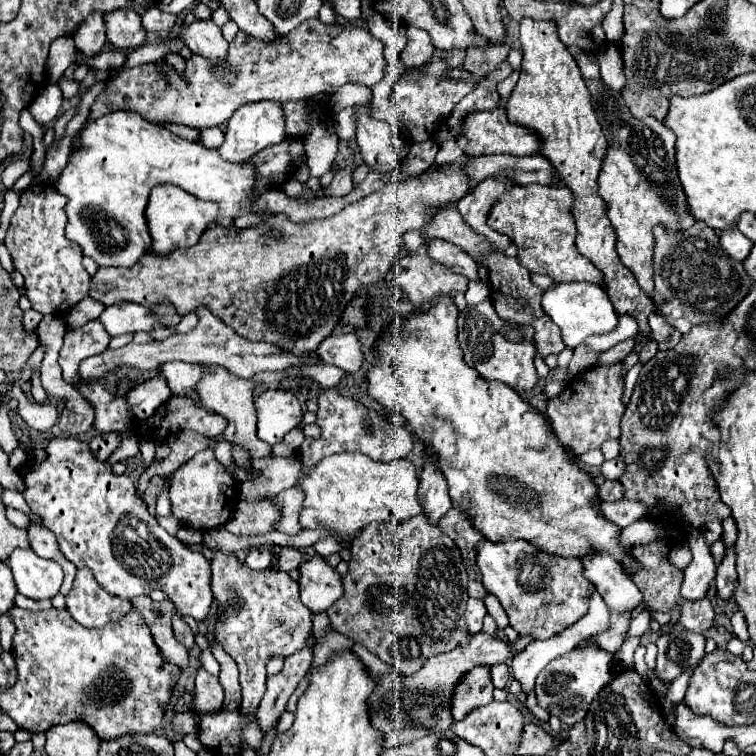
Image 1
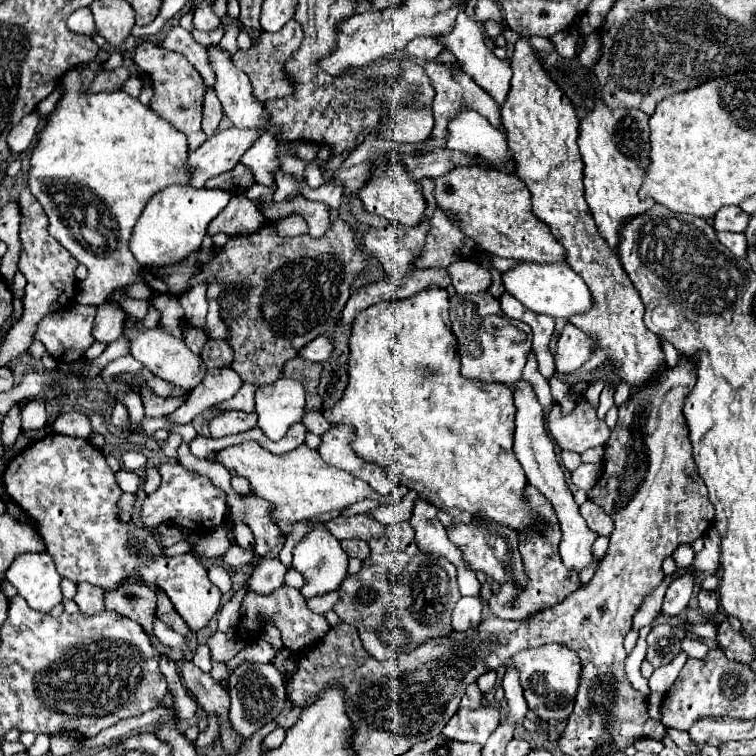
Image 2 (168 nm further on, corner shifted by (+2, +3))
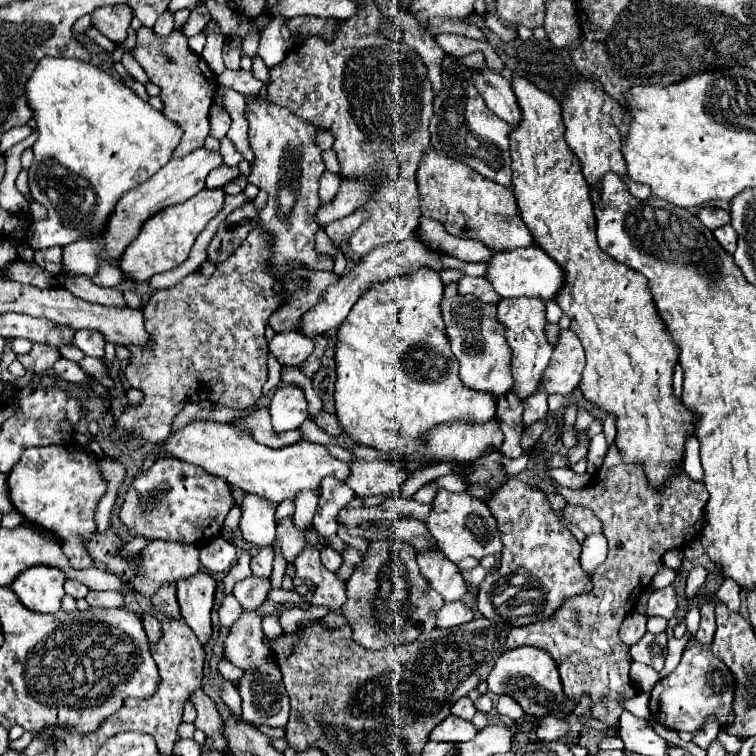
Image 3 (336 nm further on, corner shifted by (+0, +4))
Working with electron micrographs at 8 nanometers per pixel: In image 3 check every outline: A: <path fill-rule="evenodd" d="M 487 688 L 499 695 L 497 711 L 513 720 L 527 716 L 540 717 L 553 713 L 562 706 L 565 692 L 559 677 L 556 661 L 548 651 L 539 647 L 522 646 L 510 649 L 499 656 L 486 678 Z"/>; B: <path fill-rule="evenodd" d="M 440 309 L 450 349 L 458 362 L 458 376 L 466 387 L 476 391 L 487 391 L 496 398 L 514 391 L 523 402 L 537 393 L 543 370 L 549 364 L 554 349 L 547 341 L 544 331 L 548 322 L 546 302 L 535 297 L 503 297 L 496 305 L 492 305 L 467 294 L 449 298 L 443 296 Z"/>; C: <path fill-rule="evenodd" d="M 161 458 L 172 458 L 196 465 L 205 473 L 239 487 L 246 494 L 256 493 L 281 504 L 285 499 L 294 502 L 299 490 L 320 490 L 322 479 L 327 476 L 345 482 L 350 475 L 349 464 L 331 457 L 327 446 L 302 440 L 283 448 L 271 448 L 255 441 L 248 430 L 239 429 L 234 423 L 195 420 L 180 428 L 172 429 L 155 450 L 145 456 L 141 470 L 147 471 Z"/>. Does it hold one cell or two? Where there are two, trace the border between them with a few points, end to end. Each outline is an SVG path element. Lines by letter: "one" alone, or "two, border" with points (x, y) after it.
A: two, border (500, 696), (510, 696), (525, 713)
B: two, border (496, 305), (495, 317), (504, 326), (505, 340), (511, 350), (510, 370), (513, 390)
C: one

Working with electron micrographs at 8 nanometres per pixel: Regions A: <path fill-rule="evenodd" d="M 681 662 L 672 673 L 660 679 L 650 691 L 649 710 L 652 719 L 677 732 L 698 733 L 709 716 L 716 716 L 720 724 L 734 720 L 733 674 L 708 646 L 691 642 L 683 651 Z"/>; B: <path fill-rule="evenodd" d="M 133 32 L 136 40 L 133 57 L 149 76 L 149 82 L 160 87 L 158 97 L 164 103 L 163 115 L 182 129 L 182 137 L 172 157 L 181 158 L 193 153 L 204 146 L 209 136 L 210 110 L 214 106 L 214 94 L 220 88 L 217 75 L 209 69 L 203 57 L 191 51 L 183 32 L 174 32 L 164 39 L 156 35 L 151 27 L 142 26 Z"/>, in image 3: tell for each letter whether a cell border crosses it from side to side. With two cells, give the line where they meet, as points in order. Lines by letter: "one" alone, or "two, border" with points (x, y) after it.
A: one
B: one

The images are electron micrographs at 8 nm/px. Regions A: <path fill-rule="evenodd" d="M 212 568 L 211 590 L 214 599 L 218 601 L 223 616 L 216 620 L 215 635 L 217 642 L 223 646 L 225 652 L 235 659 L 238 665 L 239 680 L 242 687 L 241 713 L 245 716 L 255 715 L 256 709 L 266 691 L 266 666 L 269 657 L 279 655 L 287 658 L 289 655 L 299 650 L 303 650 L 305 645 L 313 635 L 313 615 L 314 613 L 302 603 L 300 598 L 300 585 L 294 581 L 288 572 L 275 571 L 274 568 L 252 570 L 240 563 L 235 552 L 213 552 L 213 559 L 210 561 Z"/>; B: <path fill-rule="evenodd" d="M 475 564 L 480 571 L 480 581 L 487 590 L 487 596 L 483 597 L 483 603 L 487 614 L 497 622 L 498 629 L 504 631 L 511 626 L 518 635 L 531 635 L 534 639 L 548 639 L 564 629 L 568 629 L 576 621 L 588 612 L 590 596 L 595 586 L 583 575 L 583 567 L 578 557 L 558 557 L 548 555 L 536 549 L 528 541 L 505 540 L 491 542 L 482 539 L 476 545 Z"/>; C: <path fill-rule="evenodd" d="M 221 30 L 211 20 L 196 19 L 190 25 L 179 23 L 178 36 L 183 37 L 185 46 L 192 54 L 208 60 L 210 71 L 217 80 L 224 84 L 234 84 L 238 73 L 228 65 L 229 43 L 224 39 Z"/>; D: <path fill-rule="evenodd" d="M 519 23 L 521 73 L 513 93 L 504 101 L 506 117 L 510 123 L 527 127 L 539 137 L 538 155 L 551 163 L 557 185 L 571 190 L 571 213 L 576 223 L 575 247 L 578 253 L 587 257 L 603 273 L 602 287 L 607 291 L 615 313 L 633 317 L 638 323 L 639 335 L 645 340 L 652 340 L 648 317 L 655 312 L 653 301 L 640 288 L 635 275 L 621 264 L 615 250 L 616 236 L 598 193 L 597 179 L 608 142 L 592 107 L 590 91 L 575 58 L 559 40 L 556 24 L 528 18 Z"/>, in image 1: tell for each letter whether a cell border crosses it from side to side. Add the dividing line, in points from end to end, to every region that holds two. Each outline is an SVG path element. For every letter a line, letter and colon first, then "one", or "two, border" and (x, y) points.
A: one
B: two, border (487, 592), (492, 592), (498, 598), (509, 625)
C: one
D: one

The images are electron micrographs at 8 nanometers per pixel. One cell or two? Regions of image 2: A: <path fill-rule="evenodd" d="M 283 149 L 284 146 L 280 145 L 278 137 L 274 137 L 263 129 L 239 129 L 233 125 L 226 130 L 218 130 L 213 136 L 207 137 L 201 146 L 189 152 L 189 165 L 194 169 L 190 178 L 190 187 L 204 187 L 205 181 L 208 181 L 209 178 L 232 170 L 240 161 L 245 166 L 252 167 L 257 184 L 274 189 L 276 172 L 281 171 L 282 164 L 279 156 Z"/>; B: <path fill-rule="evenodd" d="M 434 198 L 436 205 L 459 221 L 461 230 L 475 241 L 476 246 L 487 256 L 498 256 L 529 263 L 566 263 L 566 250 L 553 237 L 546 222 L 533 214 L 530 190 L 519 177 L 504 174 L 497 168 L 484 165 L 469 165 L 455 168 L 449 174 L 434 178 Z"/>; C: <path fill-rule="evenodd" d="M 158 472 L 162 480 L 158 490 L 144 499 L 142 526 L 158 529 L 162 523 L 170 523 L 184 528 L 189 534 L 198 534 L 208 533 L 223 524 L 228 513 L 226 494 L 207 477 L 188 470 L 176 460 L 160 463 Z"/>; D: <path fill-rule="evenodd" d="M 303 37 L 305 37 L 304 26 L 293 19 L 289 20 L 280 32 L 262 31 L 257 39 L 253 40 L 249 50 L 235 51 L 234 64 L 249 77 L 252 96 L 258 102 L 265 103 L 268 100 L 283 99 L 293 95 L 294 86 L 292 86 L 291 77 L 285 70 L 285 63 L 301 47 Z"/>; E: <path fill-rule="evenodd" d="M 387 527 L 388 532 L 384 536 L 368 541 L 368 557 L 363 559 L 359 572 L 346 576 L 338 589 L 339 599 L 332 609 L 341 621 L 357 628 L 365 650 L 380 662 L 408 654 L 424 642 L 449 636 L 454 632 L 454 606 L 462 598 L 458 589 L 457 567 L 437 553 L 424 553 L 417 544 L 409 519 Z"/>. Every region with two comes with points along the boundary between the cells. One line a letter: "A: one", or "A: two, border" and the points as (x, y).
A: two, border (264, 131), (240, 156), (240, 161)
B: one
C: one
D: one
E: one

